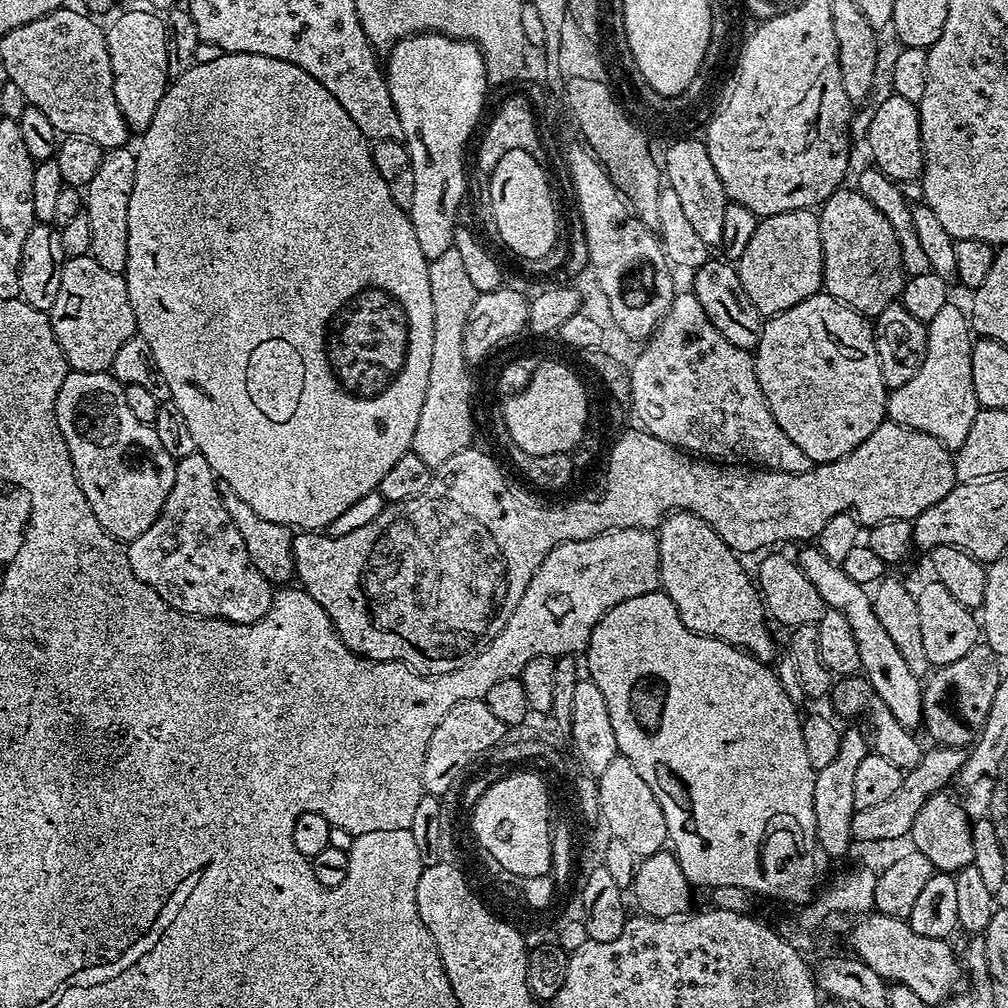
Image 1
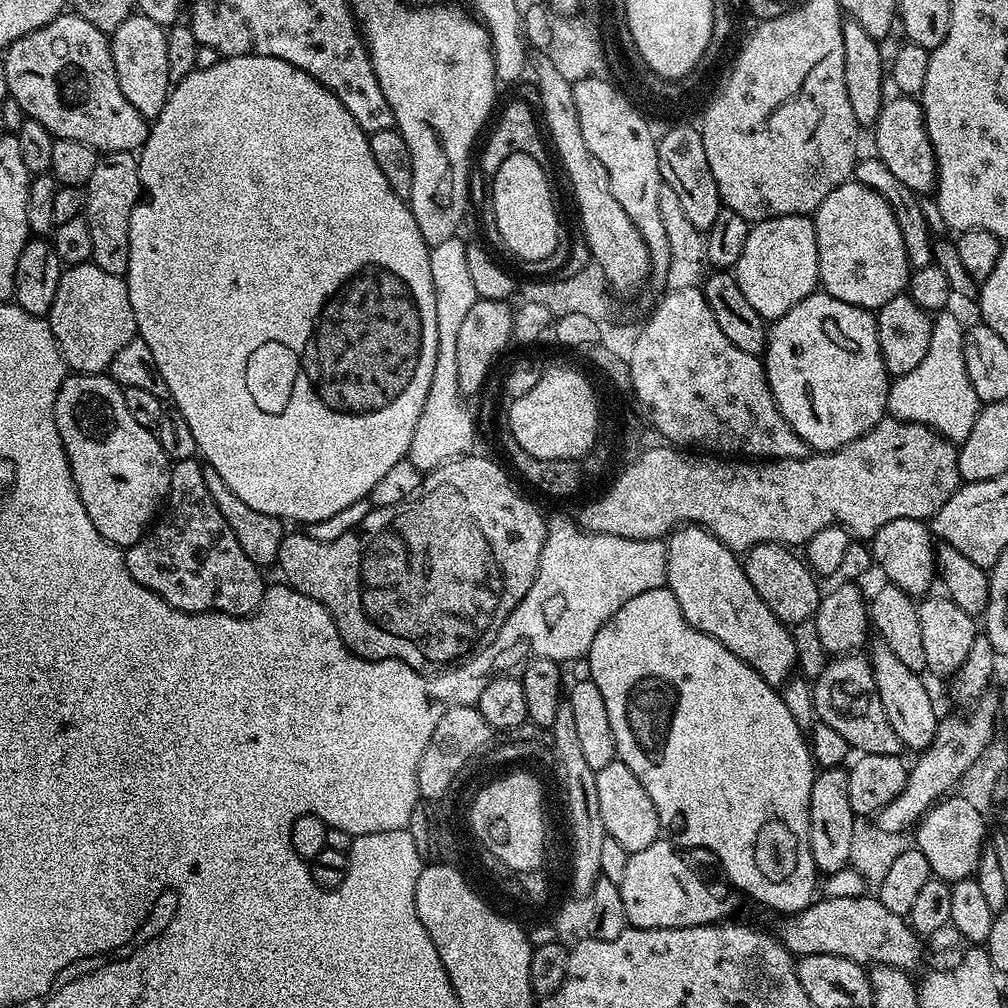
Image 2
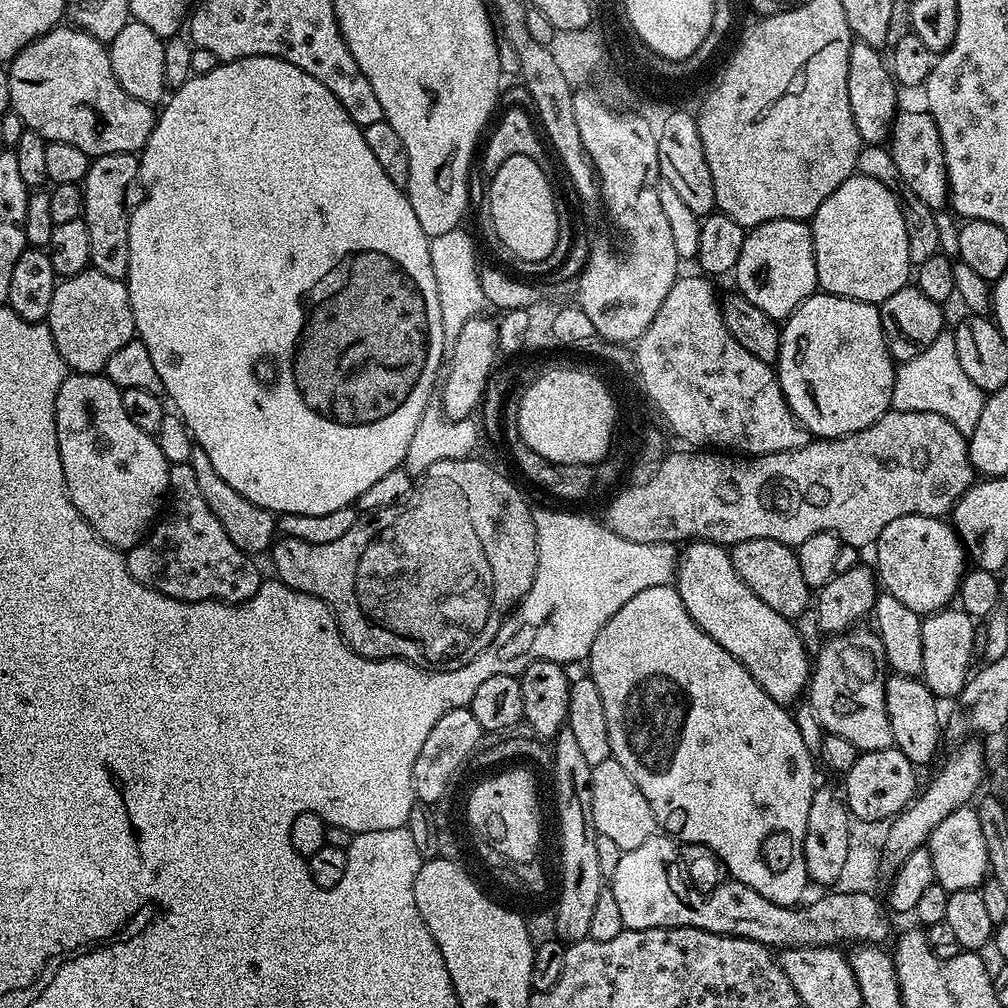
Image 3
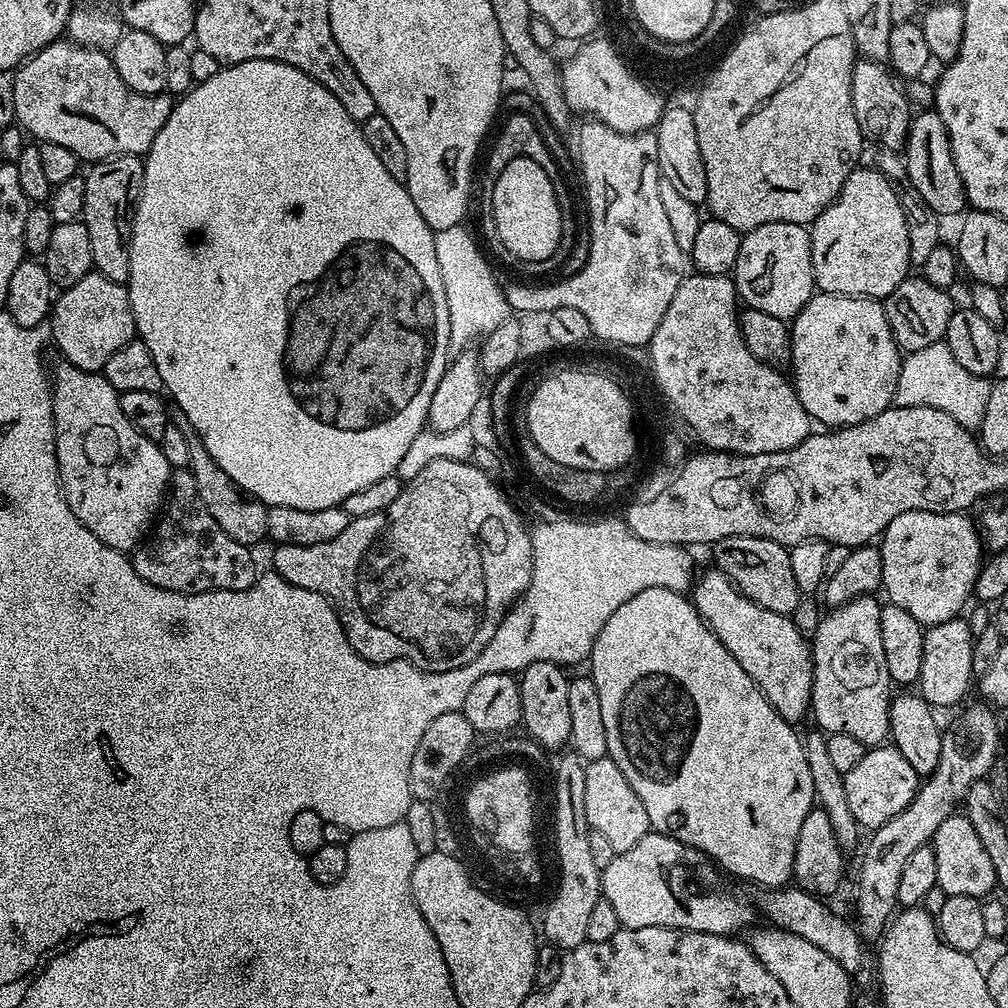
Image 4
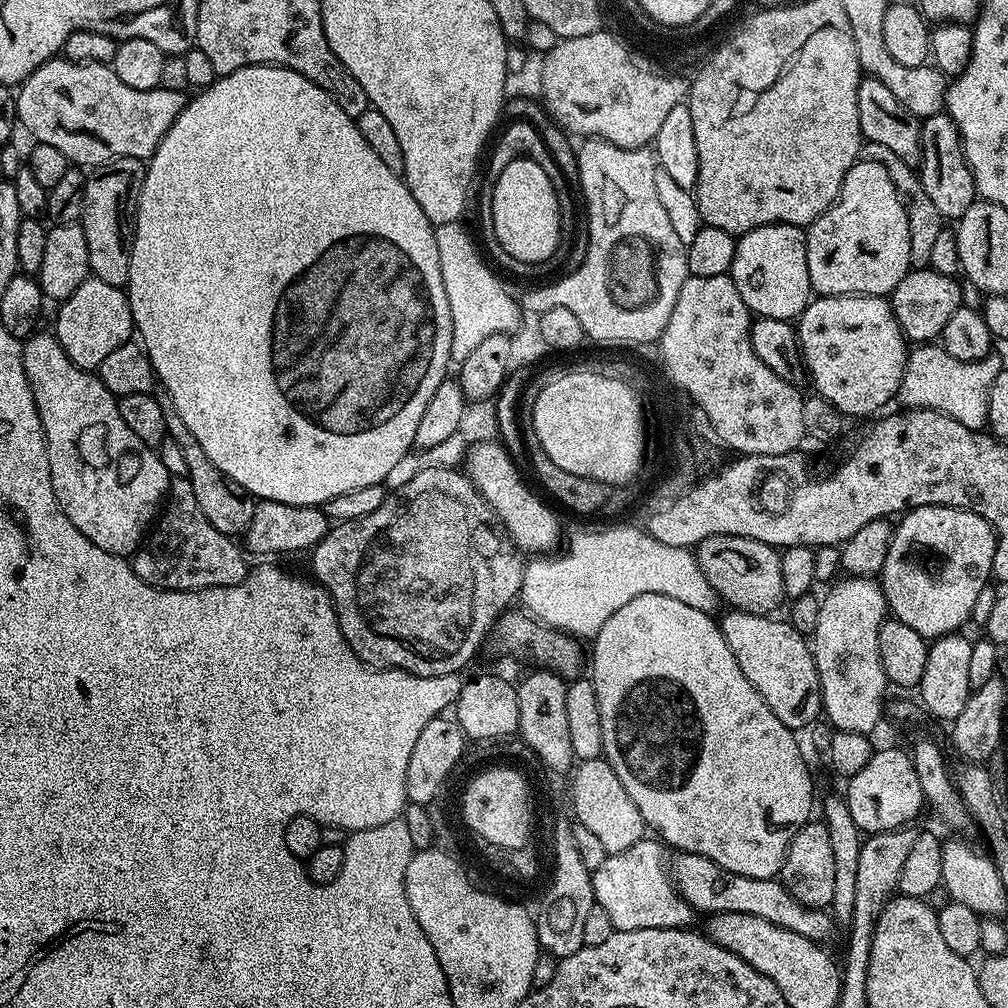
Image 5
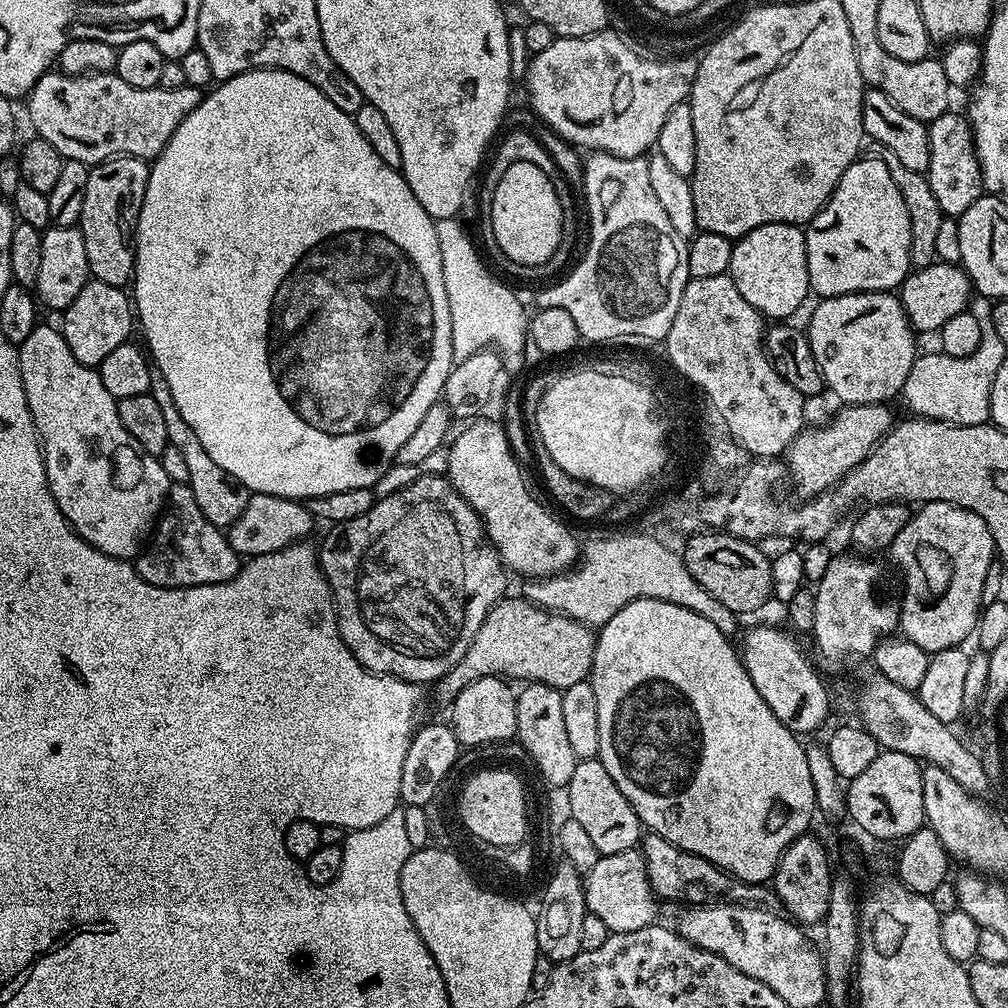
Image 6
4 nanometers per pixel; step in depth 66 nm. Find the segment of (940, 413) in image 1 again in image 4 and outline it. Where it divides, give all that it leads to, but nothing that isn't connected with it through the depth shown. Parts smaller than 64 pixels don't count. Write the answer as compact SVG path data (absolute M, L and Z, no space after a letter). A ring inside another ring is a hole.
M941 342L922 346L922 350L914 350L903 357L894 404L898 408L930 406L934 410L942 410L942 414L950 414L950 418L963 428L976 430L982 422L982 414L986 414L991 389L989 377L970 374L970 370L965 370L958 363L958 358L950 354L950 346Z

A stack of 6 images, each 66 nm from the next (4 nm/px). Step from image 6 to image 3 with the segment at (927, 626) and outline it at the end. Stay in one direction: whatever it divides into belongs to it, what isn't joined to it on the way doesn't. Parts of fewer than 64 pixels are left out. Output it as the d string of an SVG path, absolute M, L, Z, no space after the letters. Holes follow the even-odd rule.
M903 516L894 518L894 522L882 530L874 545L874 572L879 587L887 595L898 598L898 602L910 606L910 610L921 614L939 612L949 607L959 593L962 572L956 567L960 564L960 556L965 555L964 546L951 526L945 527L944 536L931 536L928 532L916 532L916 523L917 517Z

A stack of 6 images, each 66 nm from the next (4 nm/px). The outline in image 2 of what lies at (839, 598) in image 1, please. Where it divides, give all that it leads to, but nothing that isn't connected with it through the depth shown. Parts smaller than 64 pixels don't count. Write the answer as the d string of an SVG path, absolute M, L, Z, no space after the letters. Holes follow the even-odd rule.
M883 642L876 644L872 652L869 651L868 657L882 708L903 747L908 750L913 748L913 753L919 754L930 746L930 742L934 742L938 721L938 713L936 714L936 708L932 705L932 696L924 685L925 677L907 669Z

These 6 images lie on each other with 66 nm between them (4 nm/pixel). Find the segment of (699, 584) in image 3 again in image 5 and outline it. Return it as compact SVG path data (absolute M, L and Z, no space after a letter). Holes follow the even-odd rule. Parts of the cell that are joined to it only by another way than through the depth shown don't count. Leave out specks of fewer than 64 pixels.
M735 610L725 611L724 617L719 617L718 632L723 636L724 644L730 646L732 660L738 662L738 670L741 676L748 679L748 684L754 686L757 694L764 699L764 706L772 711L772 716L778 718L780 724L784 724L789 730L804 728L816 720L816 715L821 715L820 684L818 682L818 670L816 659L812 657L812 649L809 641L794 626L784 618L775 620L775 615L755 616L749 612Z

